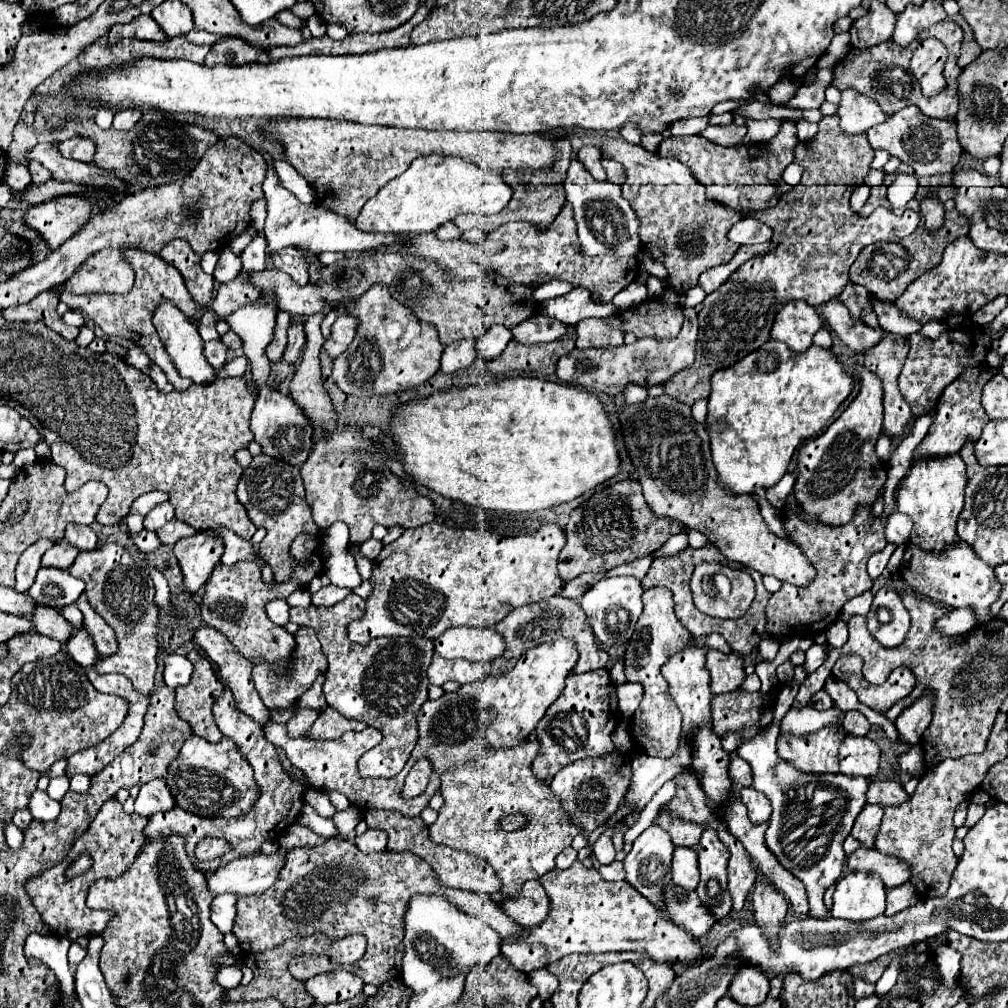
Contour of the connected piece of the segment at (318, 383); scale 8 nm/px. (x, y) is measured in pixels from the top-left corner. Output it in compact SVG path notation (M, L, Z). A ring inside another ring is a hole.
M317 313L315 317L307 317L305 319L305 333L307 333L307 349L305 349L305 357L303 363L297 367L295 377L289 385L291 389L291 397L295 399L295 403L305 409L307 417L311 419L313 427L315 427L315 435L323 435L325 431L335 431L337 427L337 419L335 419L335 411L331 407L331 399L327 397L327 391L323 389L323 381L321 381L321 365L319 365L319 349L323 345L323 335L321 335L321 321L323 321L323 313ZM317 421L321 421L323 425L319 425Z

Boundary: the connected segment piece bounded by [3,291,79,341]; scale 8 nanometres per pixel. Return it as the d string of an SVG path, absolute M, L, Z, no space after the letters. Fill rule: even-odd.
M43 291L39 297L35 297L33 301L25 303L25 305L5 309L3 317L11 323L13 321L39 321L41 319L41 321L45 321L45 325L49 329L53 329L55 333L59 333L67 341L75 341L79 335L79 329L63 323L63 319L57 315L57 303L59 303L59 297L55 291Z

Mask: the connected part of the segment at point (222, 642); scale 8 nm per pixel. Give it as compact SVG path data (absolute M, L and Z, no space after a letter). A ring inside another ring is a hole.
M201 627L197 633L195 633L195 641L199 643L199 647L207 653L207 657L217 665L219 669L219 675L225 679L225 683L229 685L229 689L233 691L233 697L235 697L235 707L249 715L253 721L257 721L259 725L265 725L269 723L271 715L269 715L269 709L265 709L265 705L259 701L259 695L255 693L255 687L253 687L253 679L251 679L251 669L253 669L253 663L247 661L225 637L223 633L219 633L217 629L213 627Z

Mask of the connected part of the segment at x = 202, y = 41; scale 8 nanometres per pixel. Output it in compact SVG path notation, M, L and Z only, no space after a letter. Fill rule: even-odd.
M192 30L187 35L186 38L188 41L199 44L199 45L212 45L216 41L223 38L221 35L212 34L206 31L197 31Z

